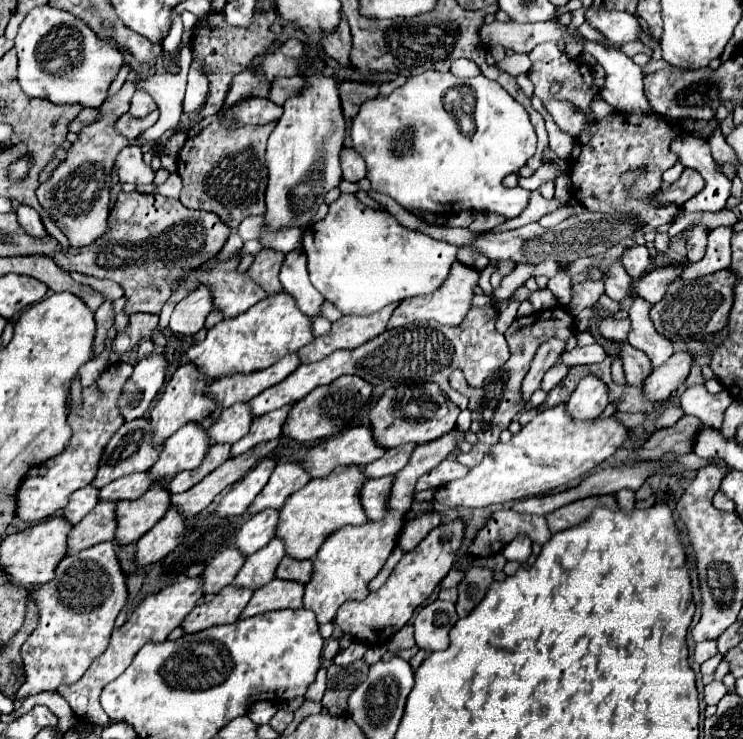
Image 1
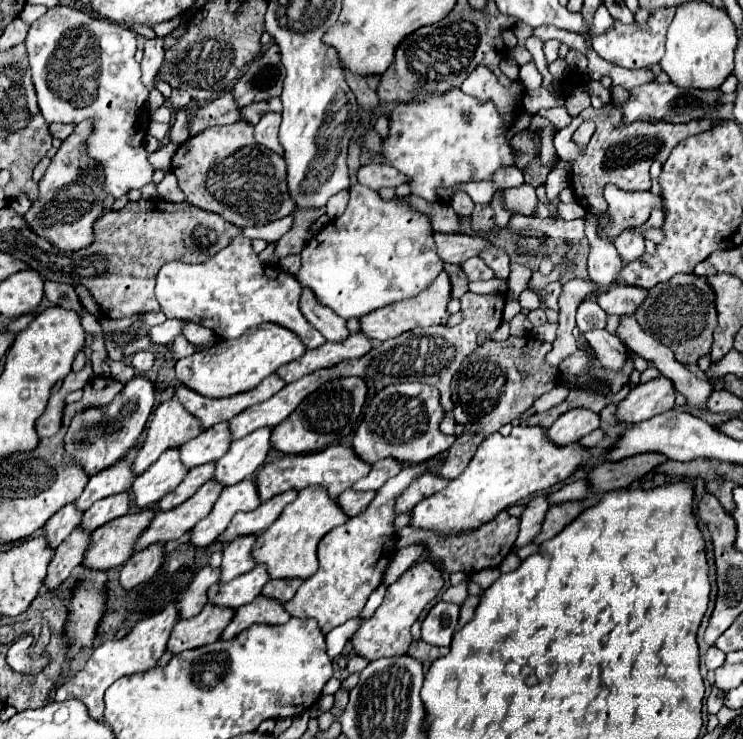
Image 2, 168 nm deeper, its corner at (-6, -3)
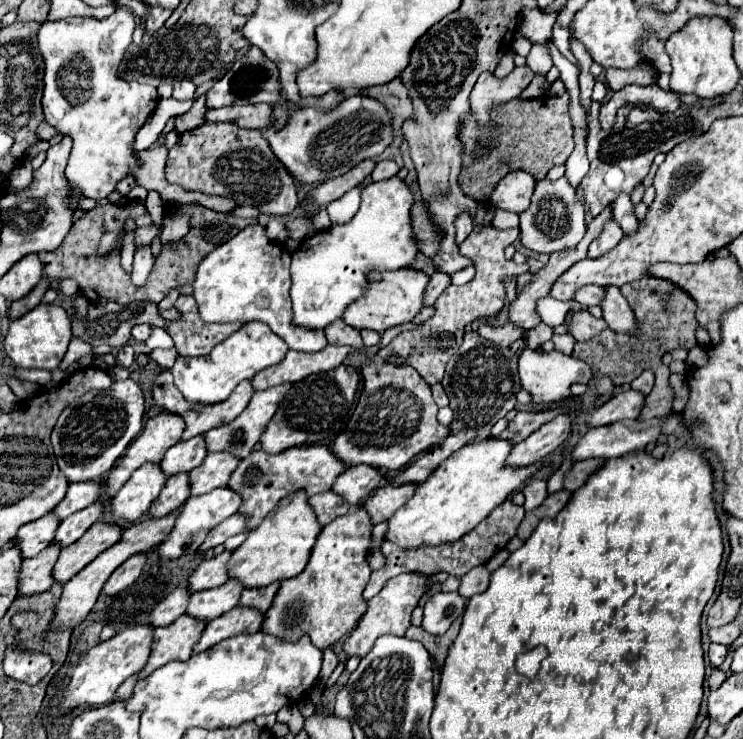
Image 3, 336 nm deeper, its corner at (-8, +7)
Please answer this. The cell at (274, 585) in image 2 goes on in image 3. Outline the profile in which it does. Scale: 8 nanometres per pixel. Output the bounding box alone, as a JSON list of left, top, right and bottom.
[238,582,280,612]

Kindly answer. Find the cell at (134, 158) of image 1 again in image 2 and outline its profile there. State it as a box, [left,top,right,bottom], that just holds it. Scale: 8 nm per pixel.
[26,6,154,198]

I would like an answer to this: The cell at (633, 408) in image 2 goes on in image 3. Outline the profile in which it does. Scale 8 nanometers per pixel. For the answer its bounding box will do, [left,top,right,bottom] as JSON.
[586,388,646,426]

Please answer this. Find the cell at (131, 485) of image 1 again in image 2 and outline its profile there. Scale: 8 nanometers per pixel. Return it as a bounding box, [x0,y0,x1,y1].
[78,492,130,530]

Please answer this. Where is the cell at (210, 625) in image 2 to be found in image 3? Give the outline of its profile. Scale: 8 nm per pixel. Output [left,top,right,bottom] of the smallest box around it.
[140,614,208,678]

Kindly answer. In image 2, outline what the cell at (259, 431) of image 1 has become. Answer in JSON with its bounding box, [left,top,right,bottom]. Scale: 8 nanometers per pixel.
[212,430,270,486]

